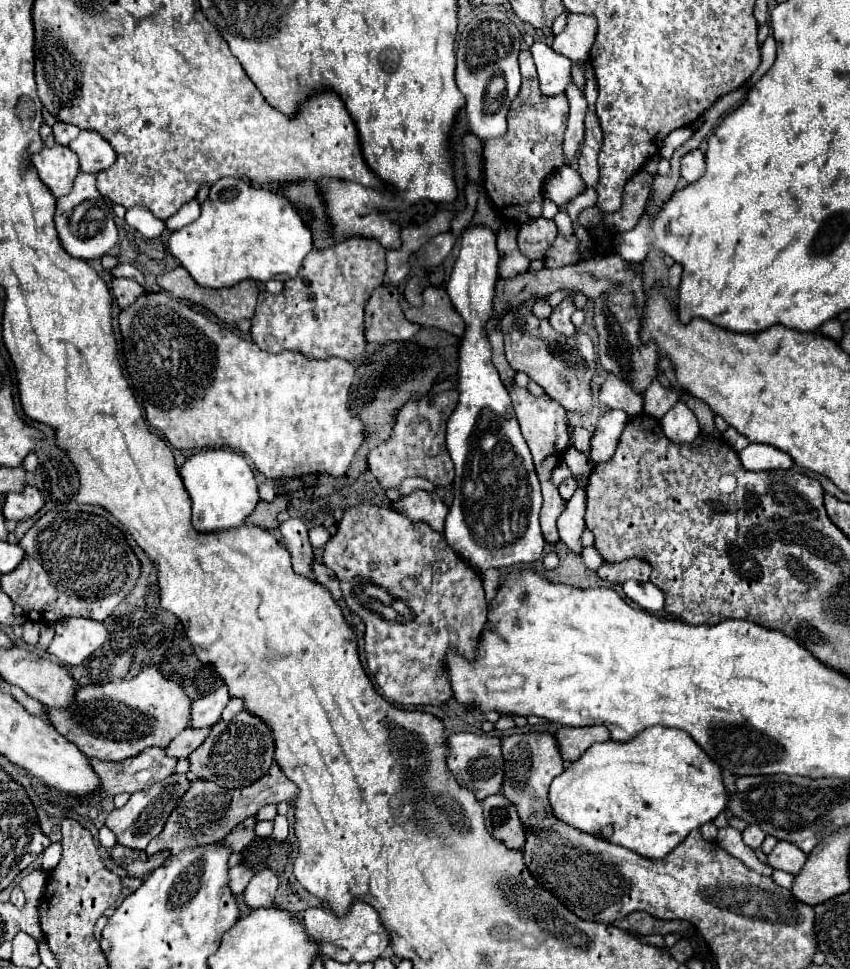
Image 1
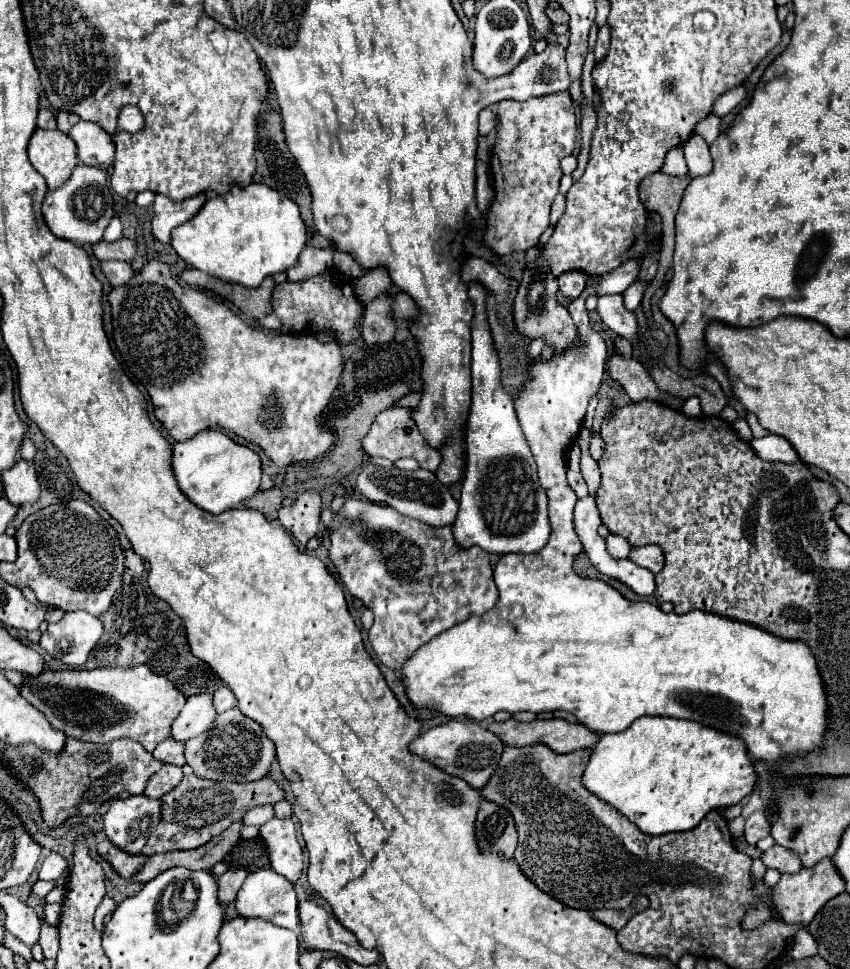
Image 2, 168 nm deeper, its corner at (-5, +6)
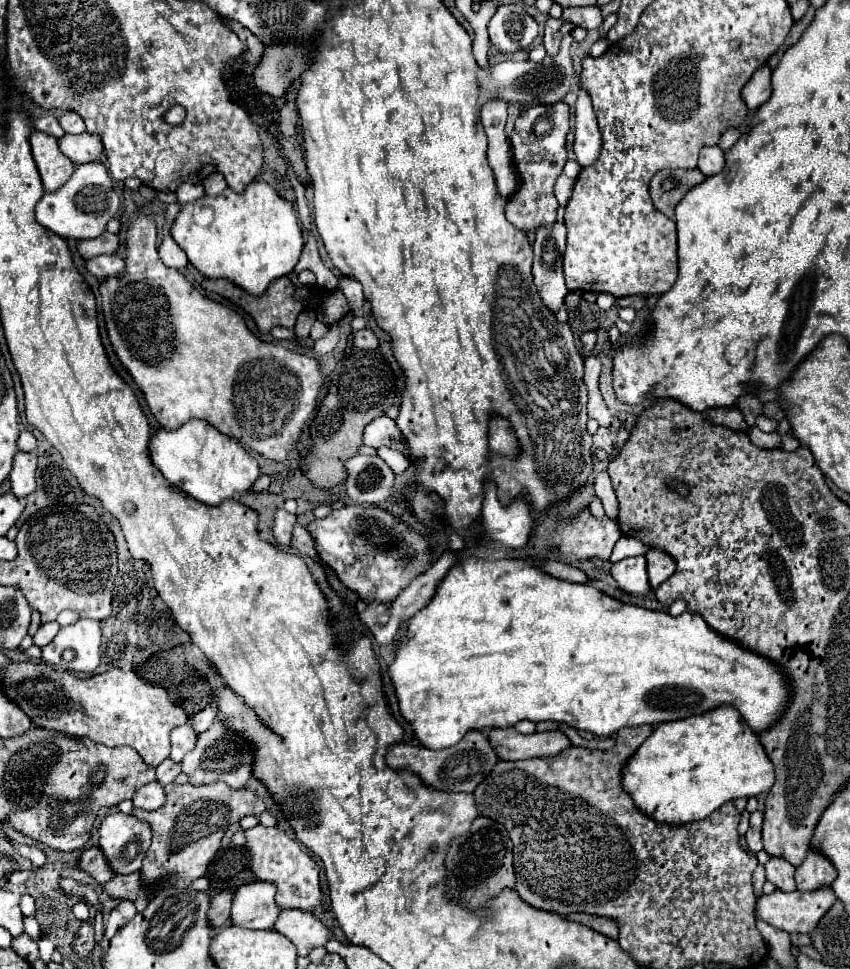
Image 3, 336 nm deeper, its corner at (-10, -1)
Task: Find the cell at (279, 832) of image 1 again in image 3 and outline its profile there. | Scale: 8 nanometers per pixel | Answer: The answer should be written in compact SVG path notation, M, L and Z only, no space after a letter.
M256 825L246 831L246 847L250 851L250 867L254 875L262 881L270 881L278 887L276 893L276 903L282 909L302 909L302 911L312 911L316 905L320 905L320 881L318 873L320 867L308 855L300 843L290 839L280 827L264 827Z

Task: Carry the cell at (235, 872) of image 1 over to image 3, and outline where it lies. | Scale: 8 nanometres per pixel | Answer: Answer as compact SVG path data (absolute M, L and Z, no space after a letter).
M220 891L214 899L212 899L212 905L210 905L210 911L208 911L208 919L210 919L210 925L214 929L222 927L228 919L230 919L230 907L232 907L232 895L234 891Z

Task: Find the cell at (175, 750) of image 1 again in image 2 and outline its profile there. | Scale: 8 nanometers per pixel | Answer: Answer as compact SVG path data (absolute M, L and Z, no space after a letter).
M163 740L155 750L153 750L153 756L157 760L161 760L163 764L175 764L175 766L183 766L185 760L183 760L183 742L177 742L177 740Z

